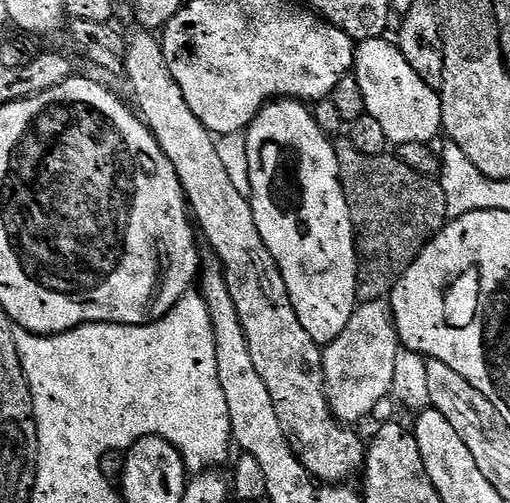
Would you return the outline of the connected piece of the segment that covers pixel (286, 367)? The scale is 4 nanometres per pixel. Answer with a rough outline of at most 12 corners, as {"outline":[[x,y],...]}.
{"outline":[[133,30],[122,71],[224,267],[254,369],[313,480],[359,472],[321,344],[216,139]]}

